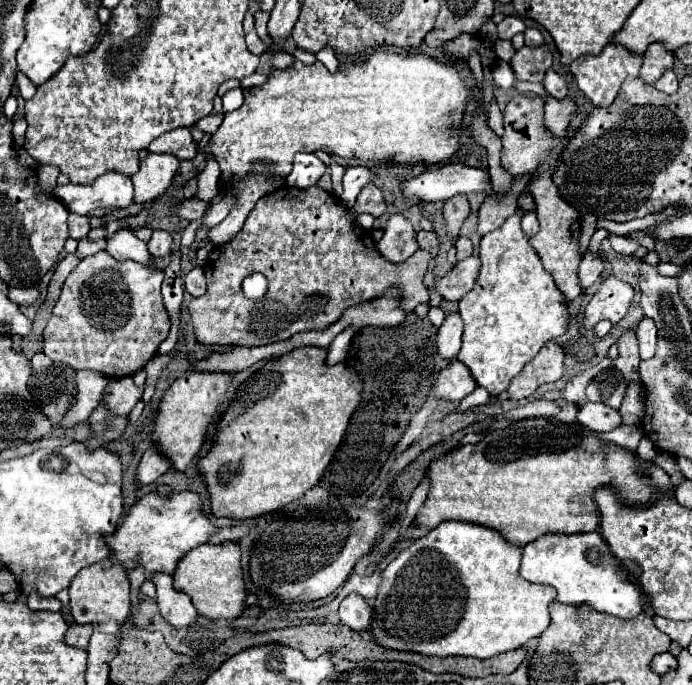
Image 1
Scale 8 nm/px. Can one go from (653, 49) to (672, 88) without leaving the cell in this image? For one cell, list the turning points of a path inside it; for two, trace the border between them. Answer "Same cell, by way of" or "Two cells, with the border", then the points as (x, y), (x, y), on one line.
Two cells, with the border (654, 85), (654, 82), (656, 82), (658, 78), (661, 78), (667, 71), (673, 70)

